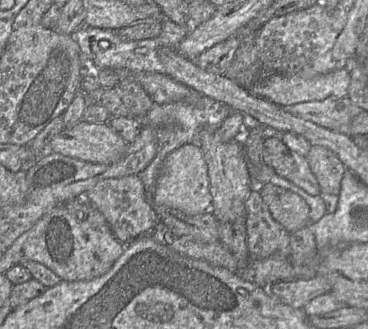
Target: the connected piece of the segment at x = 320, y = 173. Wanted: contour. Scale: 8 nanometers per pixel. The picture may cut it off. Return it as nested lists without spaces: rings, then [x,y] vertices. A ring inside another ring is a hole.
[[[312,145],[305,158],[319,183],[320,190],[338,196],[347,169],[340,158],[331,149],[319,145]]]

